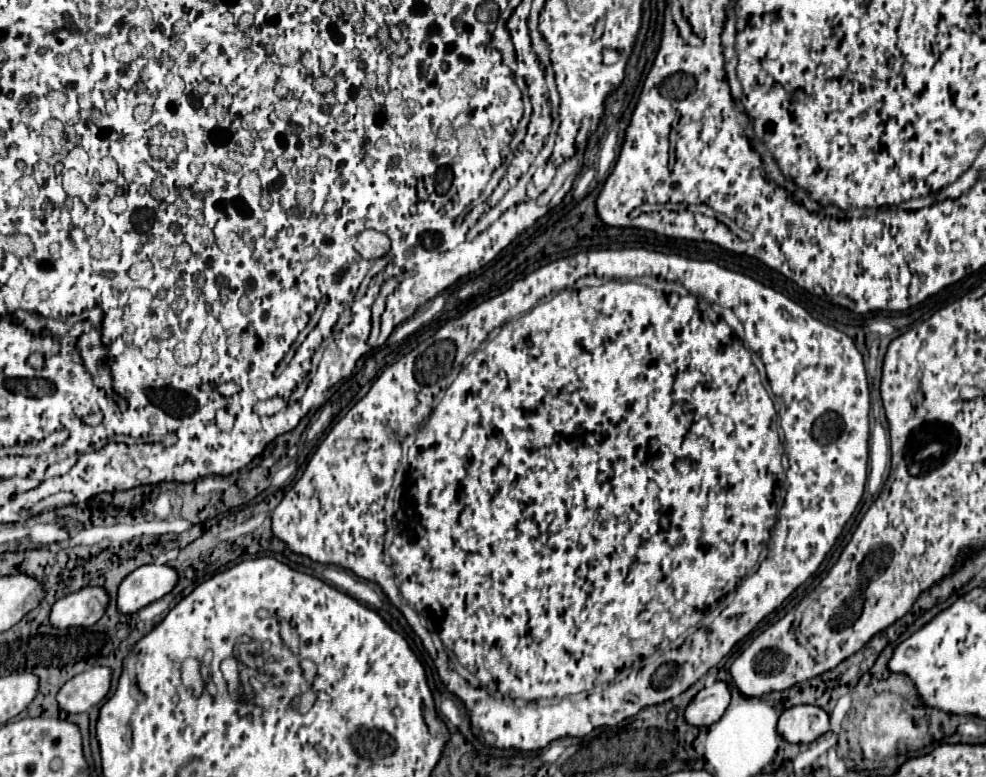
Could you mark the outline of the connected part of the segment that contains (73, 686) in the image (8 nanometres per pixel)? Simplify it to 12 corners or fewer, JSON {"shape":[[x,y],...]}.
{"shape":[[92,667],[58,691],[68,713],[98,705],[112,687],[110,667]]}

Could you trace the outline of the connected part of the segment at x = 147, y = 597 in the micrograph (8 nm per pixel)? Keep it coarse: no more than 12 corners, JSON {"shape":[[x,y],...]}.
{"shape":[[142,565],[118,589],[118,609],[136,613],[170,593],[170,565]]}

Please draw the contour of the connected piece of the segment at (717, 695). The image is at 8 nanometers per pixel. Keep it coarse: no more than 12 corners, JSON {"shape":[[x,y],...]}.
{"shape":[[724,681],[704,687],[688,705],[686,721],[704,727],[730,703]]}

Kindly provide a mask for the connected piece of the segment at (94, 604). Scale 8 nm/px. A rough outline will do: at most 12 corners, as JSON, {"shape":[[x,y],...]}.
{"shape":[[84,587],[58,599],[50,623],[90,627],[108,609],[104,587]]}

